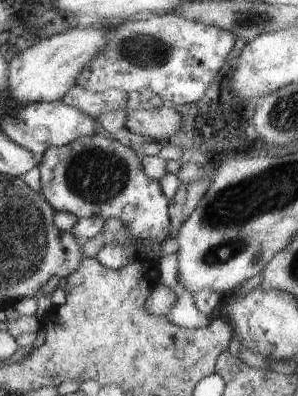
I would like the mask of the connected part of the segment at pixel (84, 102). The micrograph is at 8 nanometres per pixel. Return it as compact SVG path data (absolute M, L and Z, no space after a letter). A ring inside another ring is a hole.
M73 86L64 93L60 99L63 105L75 107L87 117L93 117L94 120L99 117L103 111L115 111L115 109L124 109L127 103L127 93L119 89L106 89L102 92L93 92L87 89L81 89L79 86Z

